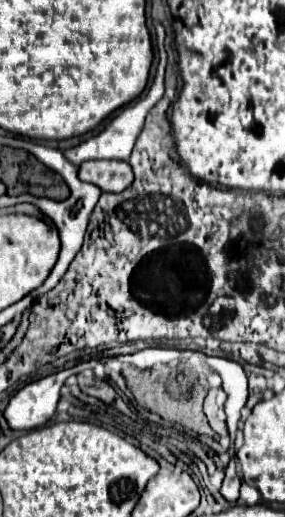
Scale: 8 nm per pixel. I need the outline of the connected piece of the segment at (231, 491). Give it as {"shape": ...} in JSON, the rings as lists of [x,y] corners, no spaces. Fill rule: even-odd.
{"shape":[[[230,461],[230,465],[226,467],[226,477],[224,477],[224,483],[222,483],[220,493],[222,493],[222,497],[226,501],[236,501],[240,497],[240,479],[238,479],[234,461]]]}

